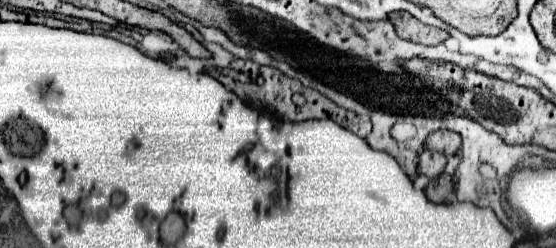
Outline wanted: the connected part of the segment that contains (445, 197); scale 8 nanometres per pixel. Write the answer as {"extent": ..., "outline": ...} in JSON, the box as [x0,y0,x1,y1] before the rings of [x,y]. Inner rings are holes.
{"extent":[426,173,456,203],"outline":[[[446,173],[440,177],[432,179],[426,187],[426,195],[434,203],[454,203],[456,201],[456,191],[454,191],[454,179]]]}

